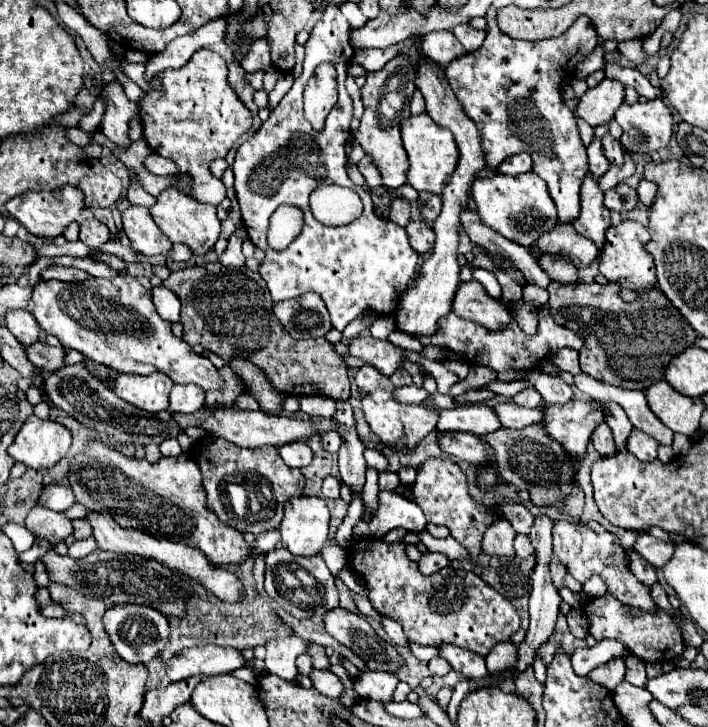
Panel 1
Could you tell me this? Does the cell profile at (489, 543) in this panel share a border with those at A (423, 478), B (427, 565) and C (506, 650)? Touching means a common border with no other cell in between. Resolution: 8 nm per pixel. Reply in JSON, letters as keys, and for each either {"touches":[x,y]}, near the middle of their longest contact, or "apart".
{"A":{"touches":[493,523]},"B":"apart","C":"apart"}

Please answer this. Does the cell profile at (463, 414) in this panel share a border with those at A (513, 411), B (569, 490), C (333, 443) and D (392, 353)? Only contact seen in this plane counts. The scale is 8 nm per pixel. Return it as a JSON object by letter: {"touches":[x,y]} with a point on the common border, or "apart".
{"A":{"touches":[496,416]},"B":{"touches":[492,431]},"C":"apart","D":"apart"}

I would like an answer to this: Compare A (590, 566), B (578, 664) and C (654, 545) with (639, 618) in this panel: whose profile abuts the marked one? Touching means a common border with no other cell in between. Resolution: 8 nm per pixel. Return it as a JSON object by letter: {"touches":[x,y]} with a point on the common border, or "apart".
{"A":{"touches":[631,607]},"B":{"touches":[617,641]},"C":"apart"}

